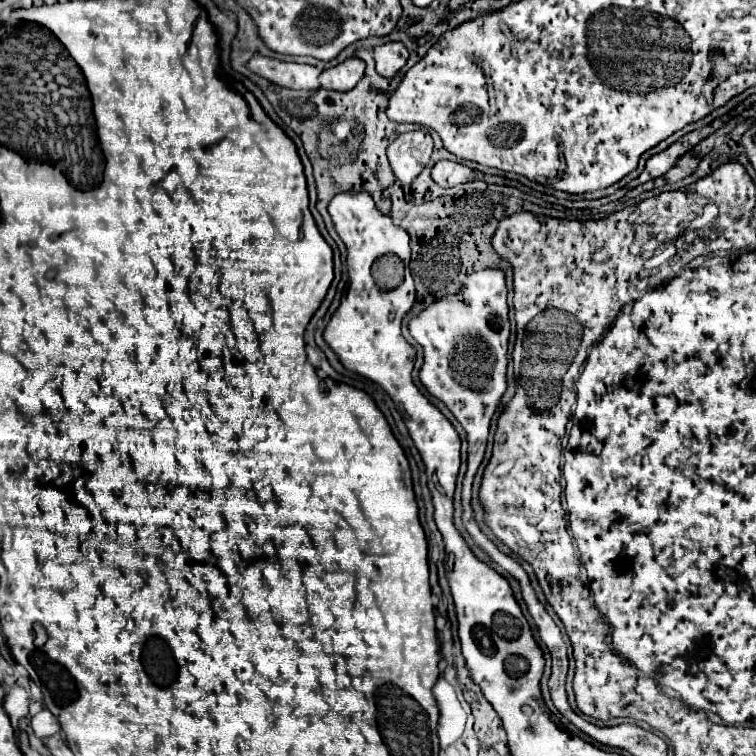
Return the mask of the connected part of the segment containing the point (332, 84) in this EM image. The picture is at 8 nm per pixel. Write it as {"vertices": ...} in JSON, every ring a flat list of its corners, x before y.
{"vertices":[[347,59,345,63,339,63,337,67,325,69,319,75,319,81,323,89,349,91,361,81,363,73,365,73,365,63,361,59]]}

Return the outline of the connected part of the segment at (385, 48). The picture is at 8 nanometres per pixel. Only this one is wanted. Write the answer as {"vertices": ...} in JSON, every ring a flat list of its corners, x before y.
{"vertices":[[385,43,375,47,373,51,375,55,375,63,377,63,377,71,383,77,393,77,405,63,407,63,407,47,403,43]]}

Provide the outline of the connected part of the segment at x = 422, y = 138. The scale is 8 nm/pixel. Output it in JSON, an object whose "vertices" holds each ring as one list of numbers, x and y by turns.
{"vertices":[[409,131,401,133,387,149,389,163,393,167,395,177,409,185,429,163,433,153,433,139,427,131]]}

